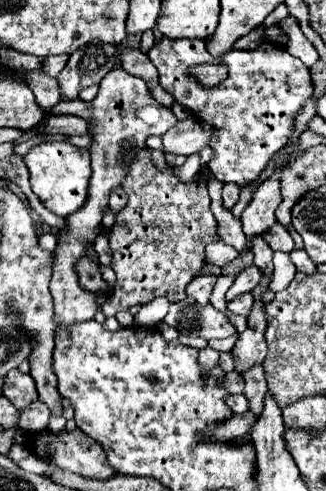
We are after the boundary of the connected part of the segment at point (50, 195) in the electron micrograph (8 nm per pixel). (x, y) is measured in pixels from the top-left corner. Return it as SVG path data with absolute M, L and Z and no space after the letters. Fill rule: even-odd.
M46 141L32 147L24 157L30 171L32 191L38 195L42 205L58 217L68 217L86 203L88 181L90 181L90 153L88 149L76 147L70 141Z

